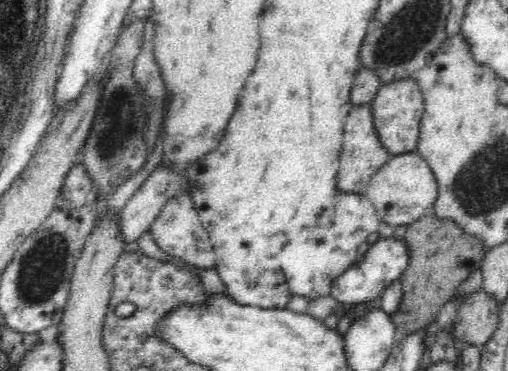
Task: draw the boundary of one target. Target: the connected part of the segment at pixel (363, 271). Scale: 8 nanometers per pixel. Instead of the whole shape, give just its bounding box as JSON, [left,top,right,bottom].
[330,236,409,306]

